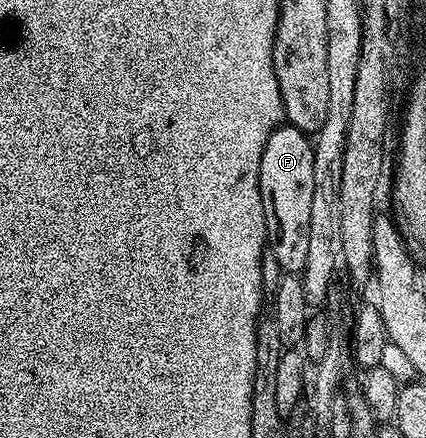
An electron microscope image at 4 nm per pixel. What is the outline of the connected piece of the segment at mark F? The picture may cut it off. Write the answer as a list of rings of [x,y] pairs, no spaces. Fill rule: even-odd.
[[[282,125],[270,132],[259,161],[259,193],[263,201],[267,251],[275,255],[285,273],[301,273],[307,262],[308,225],[315,186],[313,146],[306,132]]]

